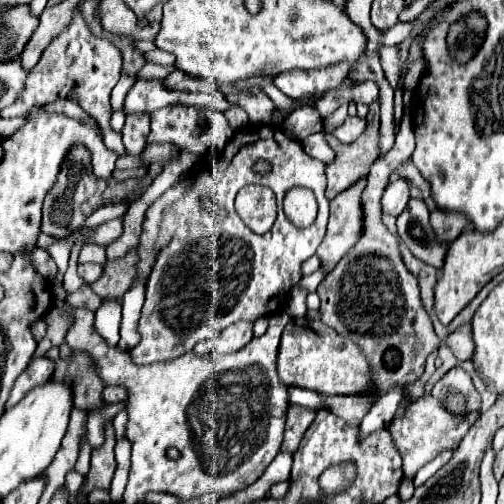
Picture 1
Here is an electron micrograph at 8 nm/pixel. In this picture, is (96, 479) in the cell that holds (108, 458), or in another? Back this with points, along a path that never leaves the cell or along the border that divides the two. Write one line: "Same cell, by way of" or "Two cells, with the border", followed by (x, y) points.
Same cell, by way of (98, 465)

